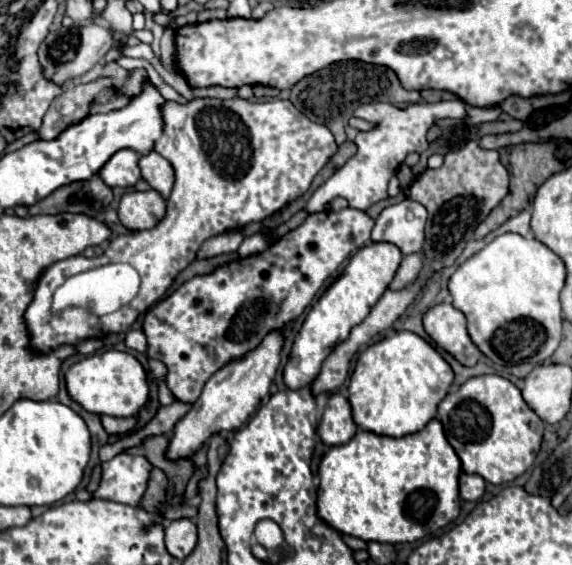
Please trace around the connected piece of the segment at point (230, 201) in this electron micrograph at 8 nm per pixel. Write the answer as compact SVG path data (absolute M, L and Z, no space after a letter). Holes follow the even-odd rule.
M237 96L231 100L193 98L187 104L165 100L159 110L165 128L155 142L155 150L167 158L175 170L175 186L169 196L165 218L151 230L111 238L109 248L101 256L71 256L47 268L37 282L33 302L25 312L31 346L35 350L47 352L61 344L75 344L83 338L101 338L101 334L107 332L129 330L141 314L163 298L175 276L195 260L195 252L207 238L239 230L249 222L261 222L285 204L297 200L307 192L315 174L335 154L331 130L311 122L291 100L273 98L267 102L253 102ZM203 110L209 112L207 118L201 118ZM111 262L127 262L141 276L139 292L129 304L107 316L91 314L89 306L67 306L61 310L61 316L51 312L53 292L67 278Z

